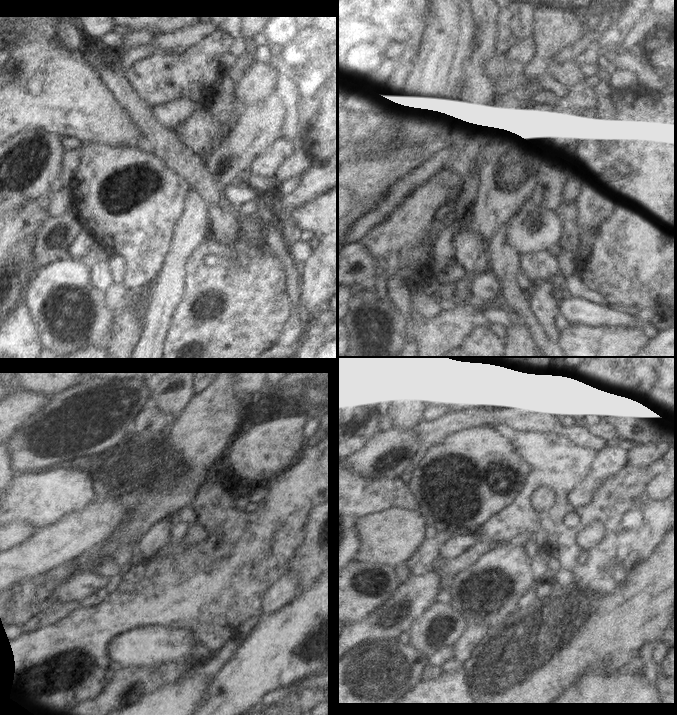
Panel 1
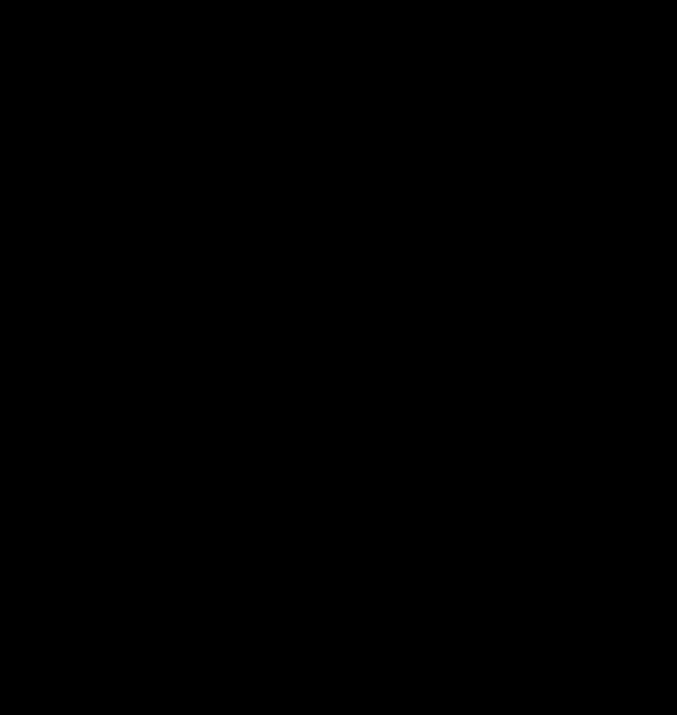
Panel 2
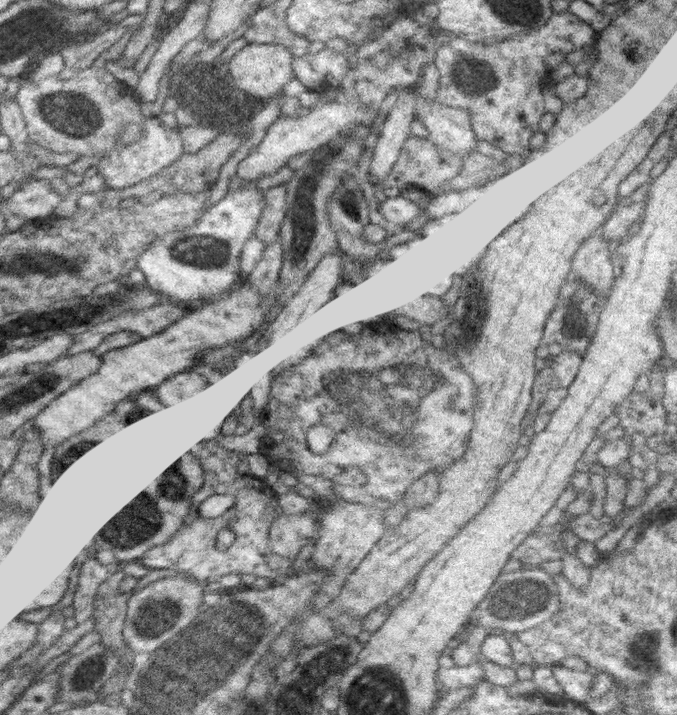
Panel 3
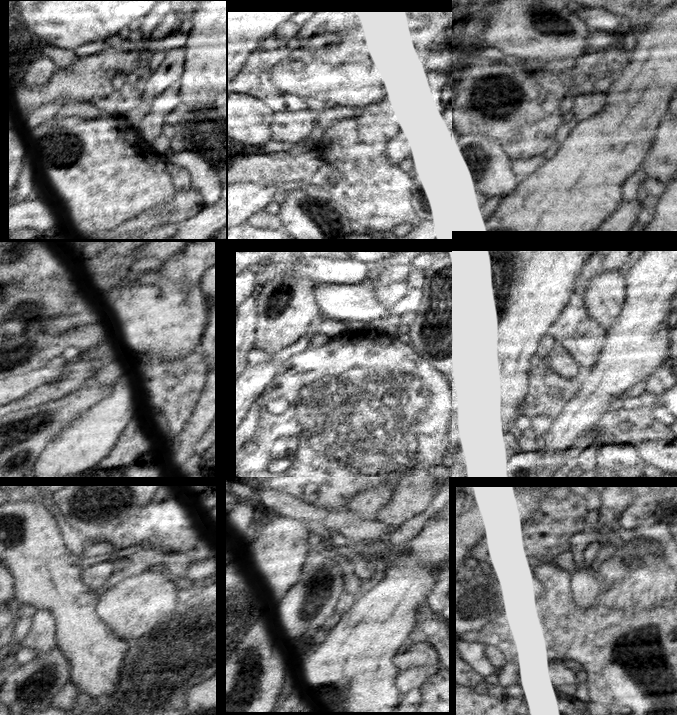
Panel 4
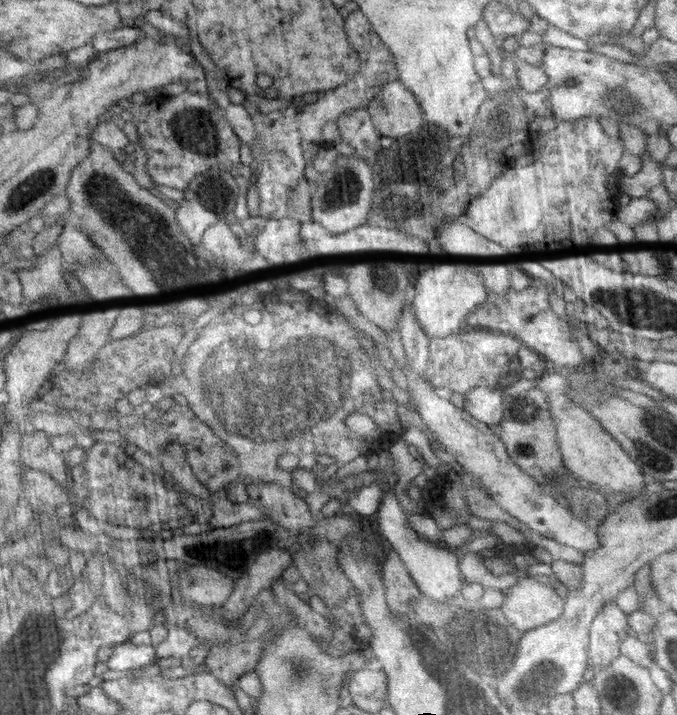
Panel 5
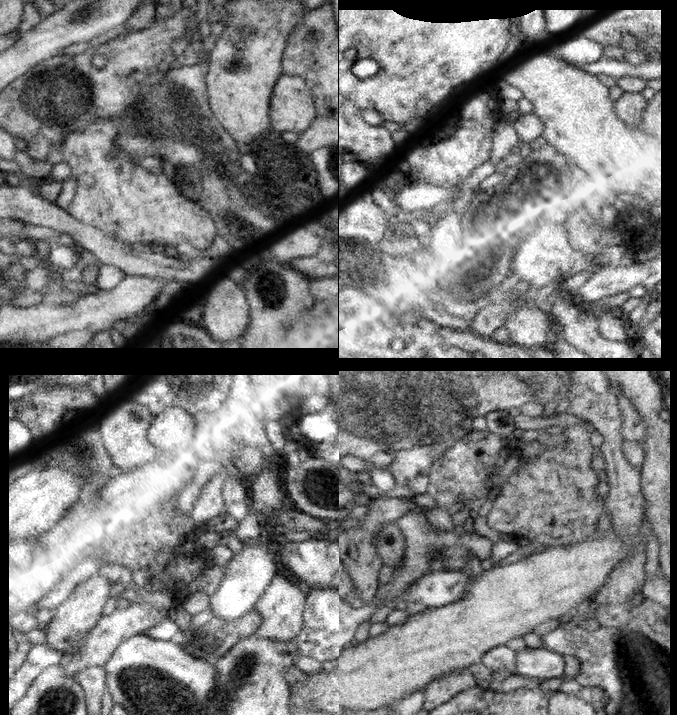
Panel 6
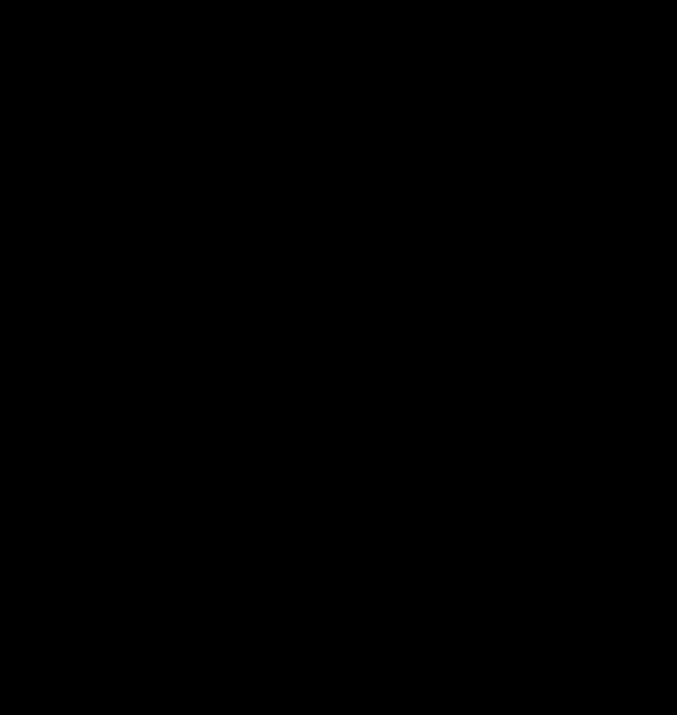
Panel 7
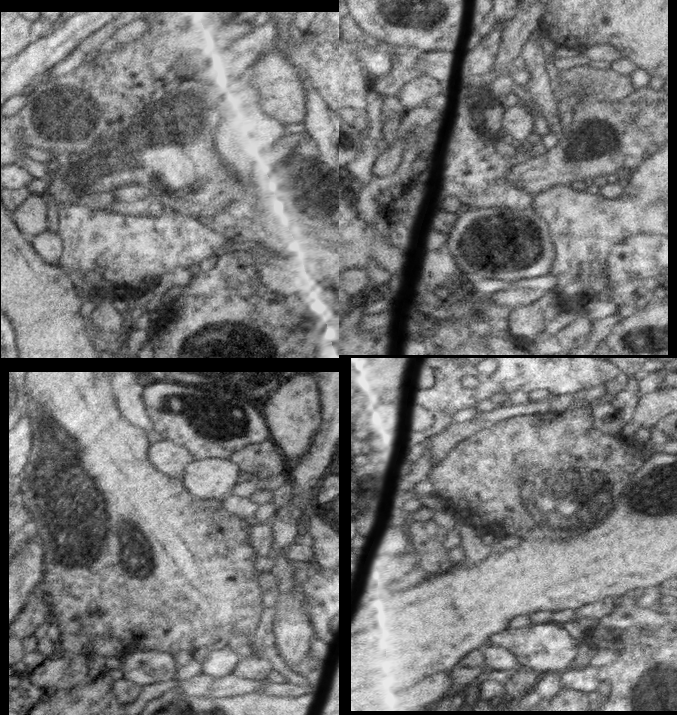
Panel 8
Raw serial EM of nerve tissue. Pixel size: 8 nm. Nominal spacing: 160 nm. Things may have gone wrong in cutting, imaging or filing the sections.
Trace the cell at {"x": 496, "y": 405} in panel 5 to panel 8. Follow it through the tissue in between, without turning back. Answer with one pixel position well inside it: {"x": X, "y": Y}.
{"x": 210, "y": 480}

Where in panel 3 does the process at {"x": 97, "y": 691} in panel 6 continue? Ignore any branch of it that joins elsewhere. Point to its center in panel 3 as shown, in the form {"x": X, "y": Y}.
{"x": 92, "y": 576}

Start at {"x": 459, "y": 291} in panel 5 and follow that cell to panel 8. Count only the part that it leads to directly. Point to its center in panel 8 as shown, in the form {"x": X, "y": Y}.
{"x": 293, "y": 412}

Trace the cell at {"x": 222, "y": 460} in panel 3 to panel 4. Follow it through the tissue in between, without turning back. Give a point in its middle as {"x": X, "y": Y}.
{"x": 164, "y": 524}

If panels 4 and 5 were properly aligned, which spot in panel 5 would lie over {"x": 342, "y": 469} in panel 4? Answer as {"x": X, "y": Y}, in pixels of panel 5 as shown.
{"x": 310, "y": 427}

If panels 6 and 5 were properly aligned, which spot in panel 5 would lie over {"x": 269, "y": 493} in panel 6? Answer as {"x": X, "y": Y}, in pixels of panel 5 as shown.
{"x": 406, "y": 491}

